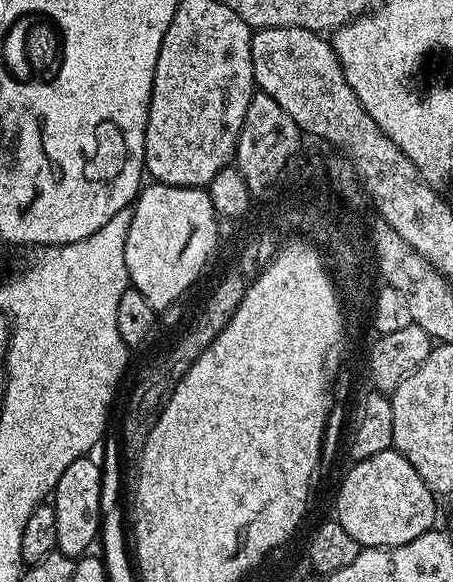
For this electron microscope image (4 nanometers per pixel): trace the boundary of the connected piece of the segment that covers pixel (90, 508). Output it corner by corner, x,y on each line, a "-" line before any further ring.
94,458
75,459
53,492
53,506
57,513
57,550
70,559
78,560
96,546
101,535
101,493
103,492
103,469

